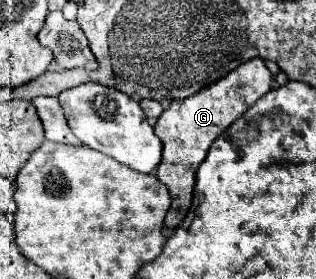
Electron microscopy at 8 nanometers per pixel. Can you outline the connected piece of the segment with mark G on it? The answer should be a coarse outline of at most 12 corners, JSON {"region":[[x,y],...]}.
{"region":[[256,58],[172,100],[154,126],[176,228],[212,142],[272,88]]}

